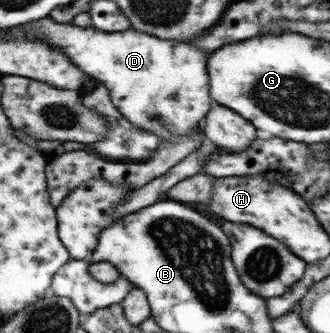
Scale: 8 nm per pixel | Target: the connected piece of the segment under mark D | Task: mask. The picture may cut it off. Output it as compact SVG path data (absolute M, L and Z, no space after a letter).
M51 16L31 22L31 25L17 27L23 35L39 39L49 47L57 47L61 53L73 61L85 75L97 79L108 90L113 105L120 110L130 122L141 129L157 134L163 140L173 136L191 134L195 127L202 126L208 112L212 109L211 85L209 85L208 60L209 52L199 47L179 41L161 41L159 37L139 33L139 31L103 32L94 28L81 28L77 25L61 24L53 21Z

